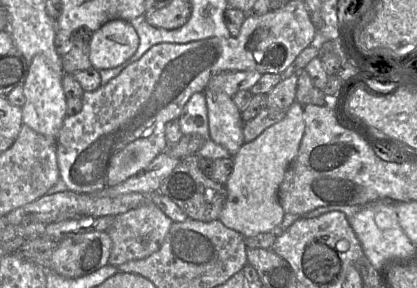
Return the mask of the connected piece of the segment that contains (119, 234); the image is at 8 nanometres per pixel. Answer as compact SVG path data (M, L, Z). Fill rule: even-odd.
M154 204L142 205L115 216L113 223L106 231L113 243L108 263L118 267L127 261L150 256L160 249L172 223L172 219Z

